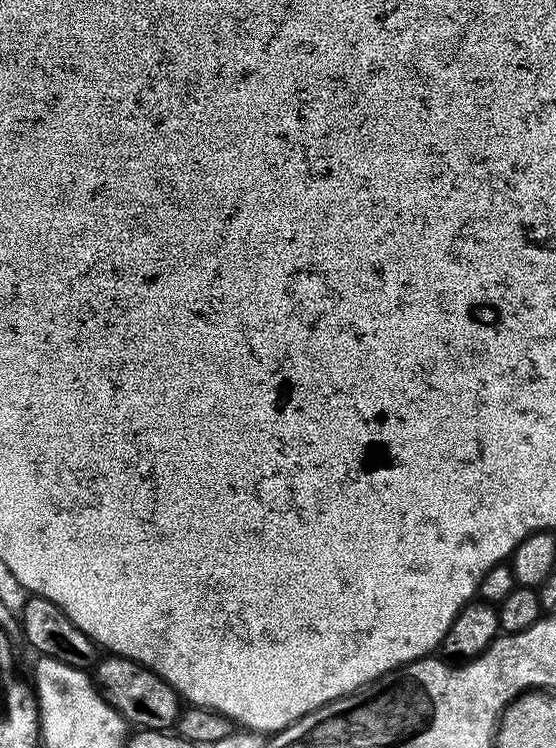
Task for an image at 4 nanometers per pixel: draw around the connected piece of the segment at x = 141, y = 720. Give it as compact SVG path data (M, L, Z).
M115 654L101 659L95 665L94 676L109 706L116 709L125 720L144 730L168 730L182 715L182 697L172 685L166 683L157 672L149 672L142 664Z

